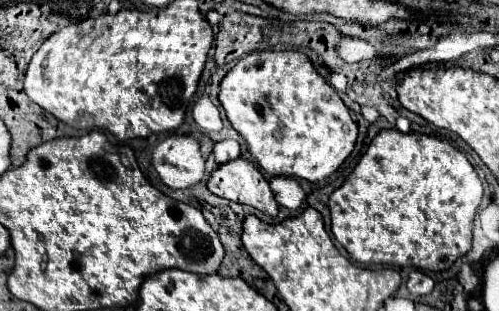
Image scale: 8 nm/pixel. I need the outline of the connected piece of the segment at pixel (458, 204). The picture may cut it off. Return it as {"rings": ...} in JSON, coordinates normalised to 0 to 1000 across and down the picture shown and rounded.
{"rings":[[[770,415],[770,421],[762,421],[749,441],[749,453],[741,460],[737,486],[725,498],[725,511],[717,518],[709,550],[697,563],[689,595],[681,595],[661,627],[657,666],[661,666],[661,691],[665,691],[665,749],[669,749],[673,775],[701,814],[701,826],[715,846],[768,855],[802,852],[806,859],[822,852],[822,859],[850,865],[850,871],[890,871],[918,826],[926,826],[926,820],[934,820],[942,807],[942,794],[946,794],[946,711],[950,711],[950,685],[954,685],[954,672],[962,659],[962,640],[966,640],[966,582],[962,582],[962,569],[954,563],[954,550],[942,531],[942,518],[922,486],[914,486],[902,460],[882,453],[874,441],[862,441],[862,434],[846,434],[846,428],[814,428],[810,434],[798,415]]]}

